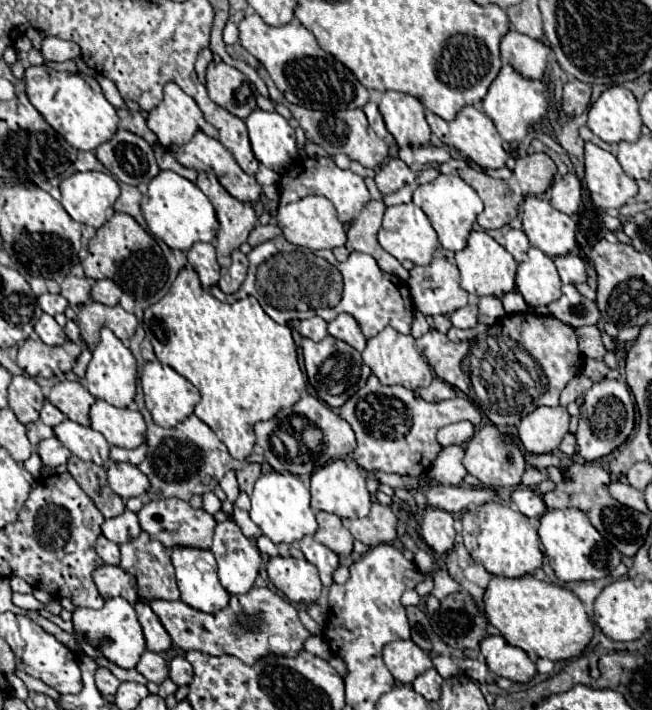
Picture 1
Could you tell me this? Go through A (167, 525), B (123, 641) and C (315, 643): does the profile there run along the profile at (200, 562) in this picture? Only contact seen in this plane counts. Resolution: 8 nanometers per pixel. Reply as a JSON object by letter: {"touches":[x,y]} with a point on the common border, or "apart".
{"A":{"touches":[190,545]},"B":"apart","C":"apart"}

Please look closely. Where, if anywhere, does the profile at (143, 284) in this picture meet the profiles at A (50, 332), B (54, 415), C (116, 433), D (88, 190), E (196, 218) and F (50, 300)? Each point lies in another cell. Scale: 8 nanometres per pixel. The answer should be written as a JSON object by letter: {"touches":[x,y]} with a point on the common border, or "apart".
{"A":"apart","B":"apart","C":"apart","D":{"touches":[104,223]},"E":{"touches":[151,234]},"F":"apart"}

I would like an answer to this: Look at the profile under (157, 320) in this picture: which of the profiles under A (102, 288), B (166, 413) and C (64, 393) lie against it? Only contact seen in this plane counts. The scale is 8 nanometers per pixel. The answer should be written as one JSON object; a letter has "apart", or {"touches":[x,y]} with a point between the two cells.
{"A":"apart","B":{"touches":[184,378]},"C":"apart"}

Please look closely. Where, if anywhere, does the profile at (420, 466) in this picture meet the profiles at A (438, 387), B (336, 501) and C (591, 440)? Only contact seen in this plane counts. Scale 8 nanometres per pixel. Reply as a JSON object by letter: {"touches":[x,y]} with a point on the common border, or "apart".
{"A":{"touches":[432,401]},"B":{"touches":[358,464]},"C":"apart"}

